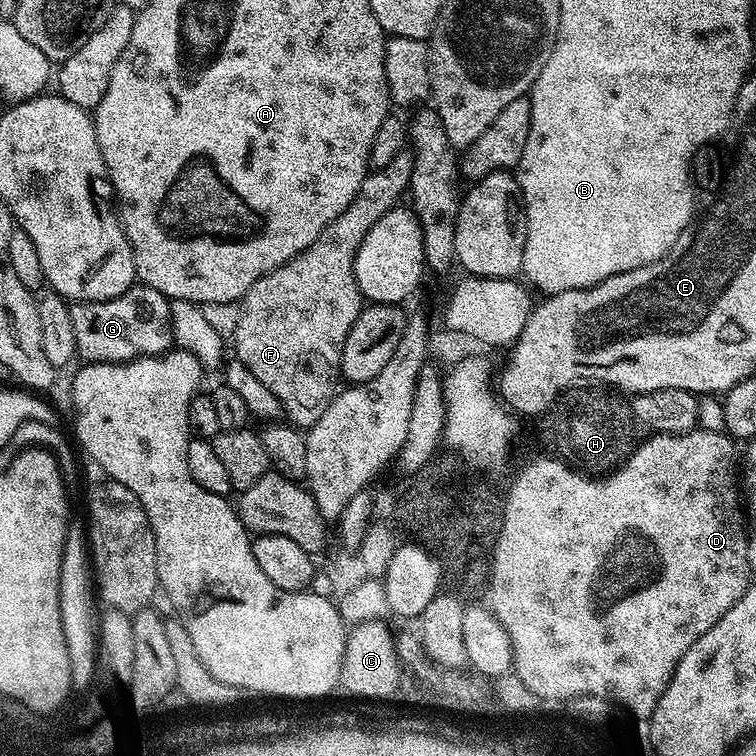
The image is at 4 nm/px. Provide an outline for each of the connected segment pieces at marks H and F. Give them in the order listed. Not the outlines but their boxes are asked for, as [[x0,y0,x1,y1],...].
[[487,374,700,478],[234,152,412,429]]

